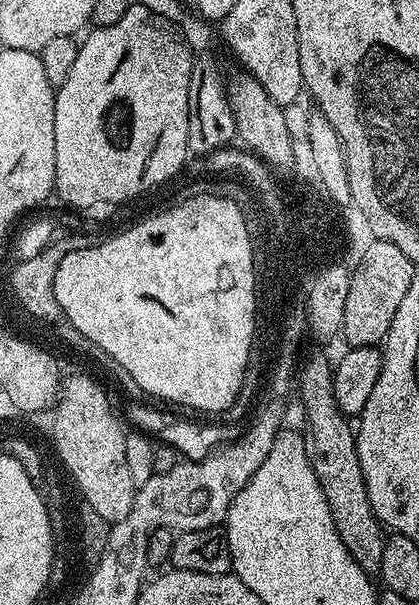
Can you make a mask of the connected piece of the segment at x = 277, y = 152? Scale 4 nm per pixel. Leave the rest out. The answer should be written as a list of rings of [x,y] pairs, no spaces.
[[[249,72],[234,74],[225,83],[226,99],[230,101],[230,111],[234,117],[234,128],[237,137],[250,150],[255,150],[263,158],[267,167],[275,171],[289,171],[295,164],[295,139],[290,138],[285,123],[285,112],[264,87]]]

